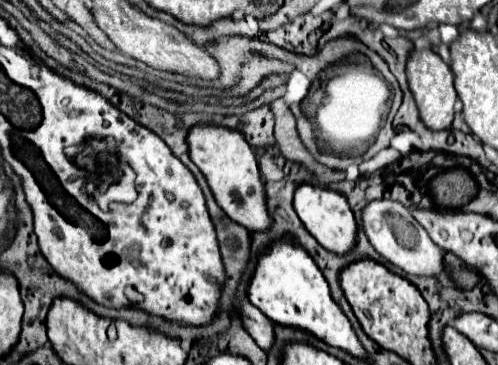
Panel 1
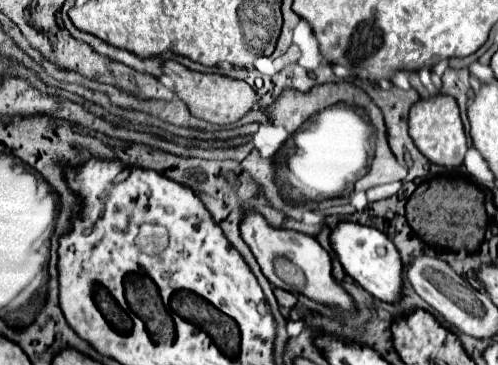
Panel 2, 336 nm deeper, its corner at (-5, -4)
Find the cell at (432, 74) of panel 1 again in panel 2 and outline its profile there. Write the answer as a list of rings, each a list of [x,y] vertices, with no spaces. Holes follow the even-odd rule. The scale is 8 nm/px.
[[[435,94],[429,100],[419,100],[417,104],[413,104],[409,112],[409,136],[413,138],[413,144],[419,148],[419,152],[431,164],[439,164],[447,168],[457,168],[463,164],[467,152],[467,138],[459,118],[459,106],[455,98]]]

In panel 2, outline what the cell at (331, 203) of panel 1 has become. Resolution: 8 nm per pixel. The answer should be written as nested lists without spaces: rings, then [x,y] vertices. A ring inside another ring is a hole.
[[[341,222],[333,228],[331,244],[345,272],[367,292],[371,292],[377,300],[397,304],[403,298],[403,262],[395,244],[385,234],[381,234],[377,228]]]

